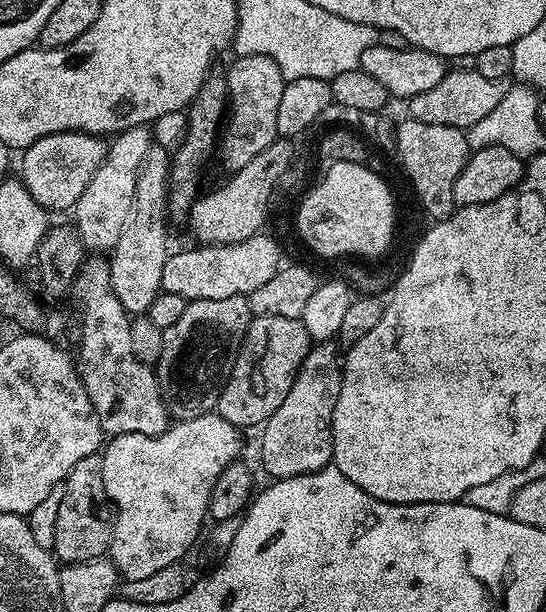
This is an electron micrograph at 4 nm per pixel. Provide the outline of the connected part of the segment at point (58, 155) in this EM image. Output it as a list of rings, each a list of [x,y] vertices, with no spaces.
[[[62,131],[49,137],[41,137],[33,145],[22,152],[23,160],[19,163],[18,178],[47,212],[70,212],[75,203],[85,193],[89,181],[93,181],[93,173],[107,156],[108,144],[98,135],[86,135],[83,131]]]

